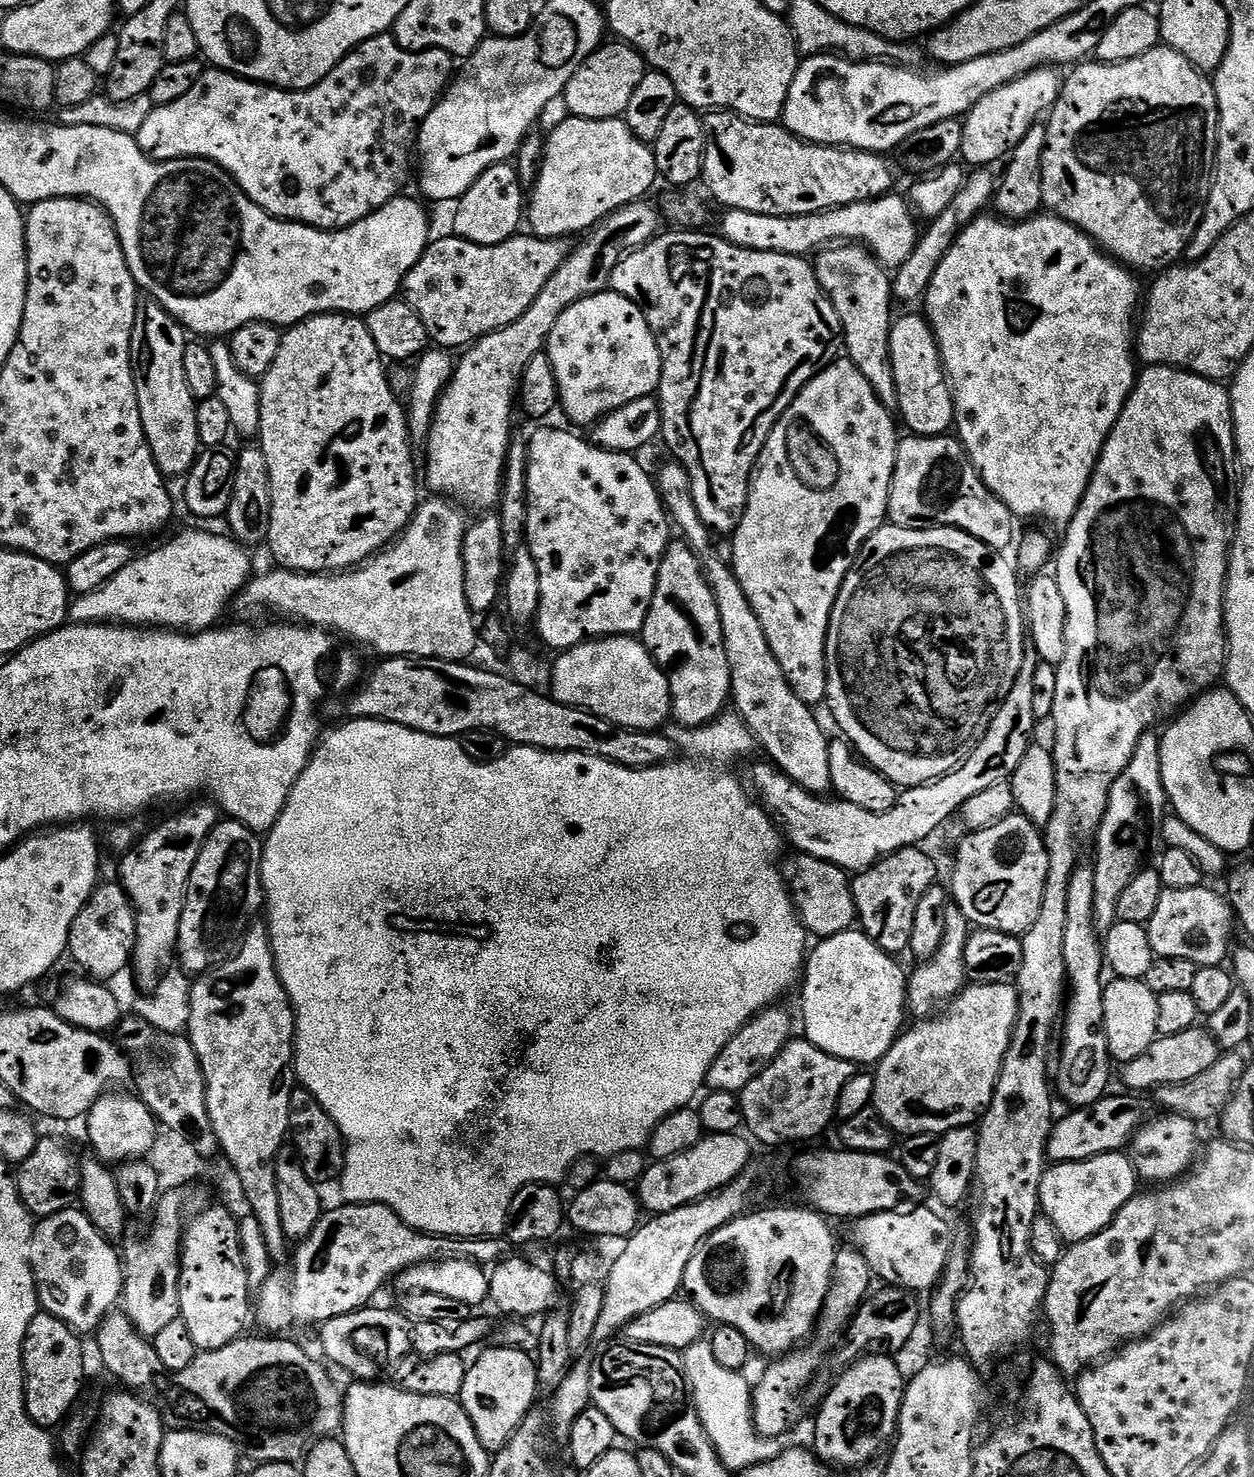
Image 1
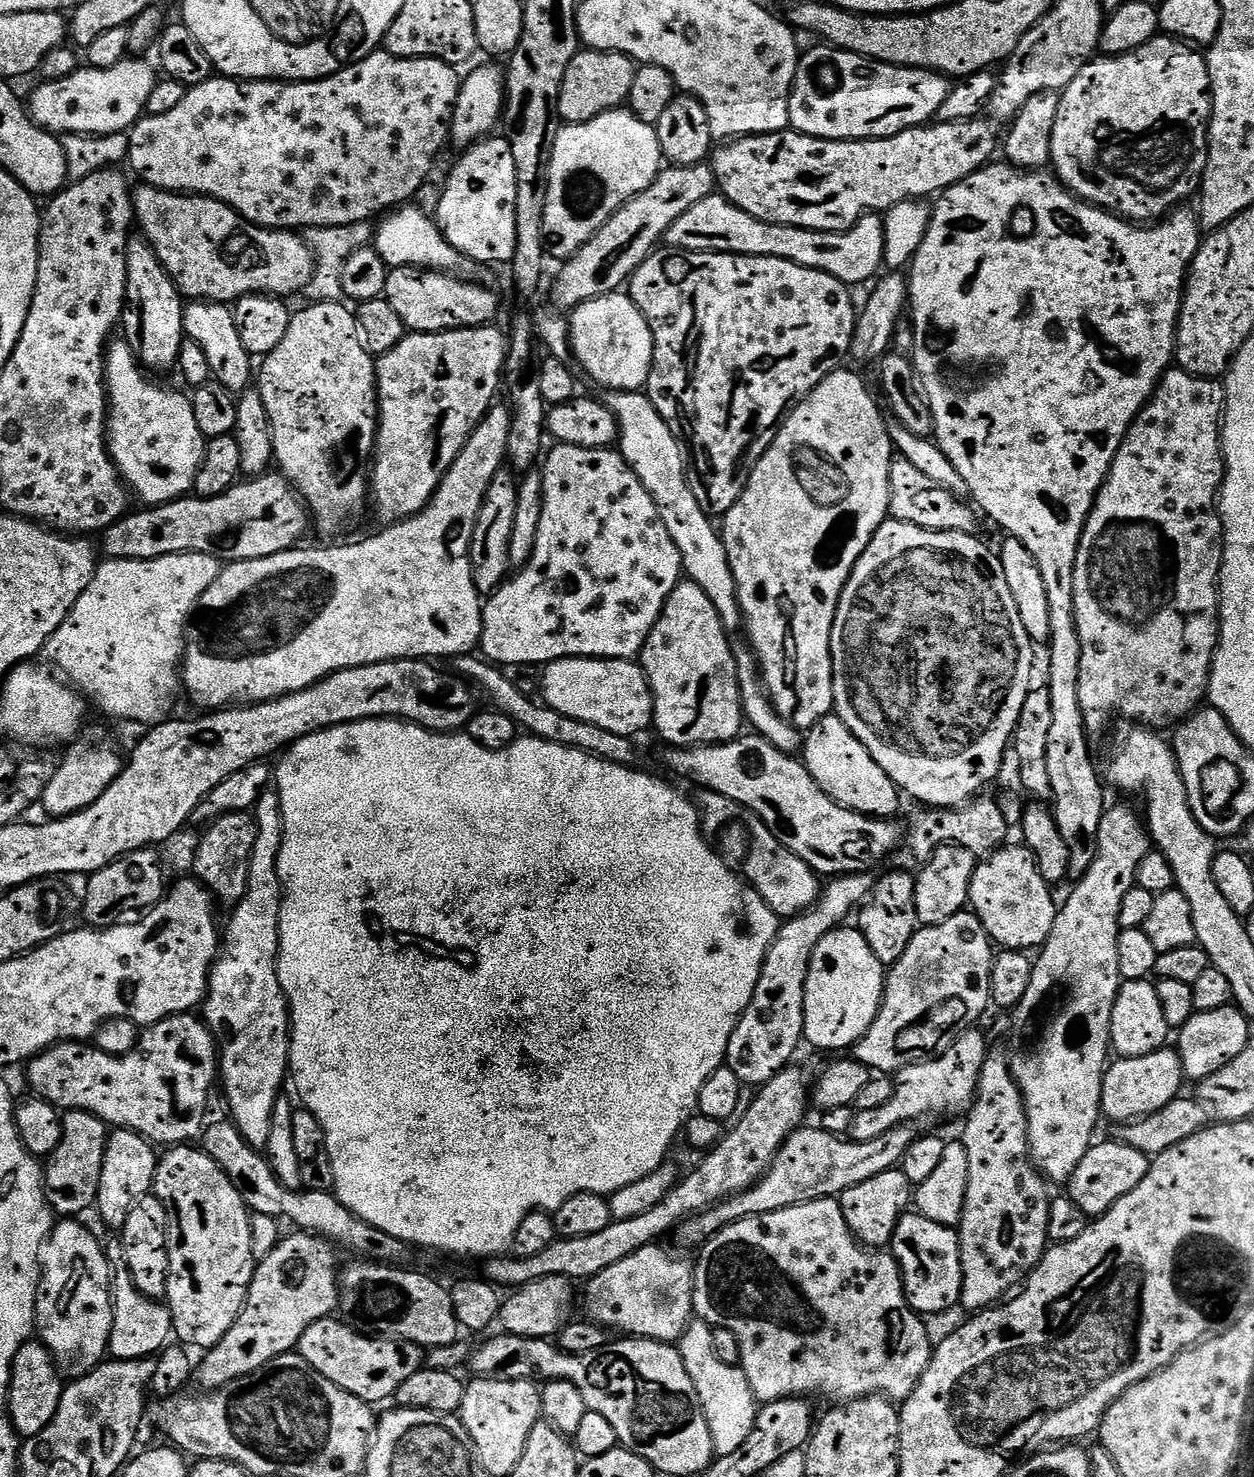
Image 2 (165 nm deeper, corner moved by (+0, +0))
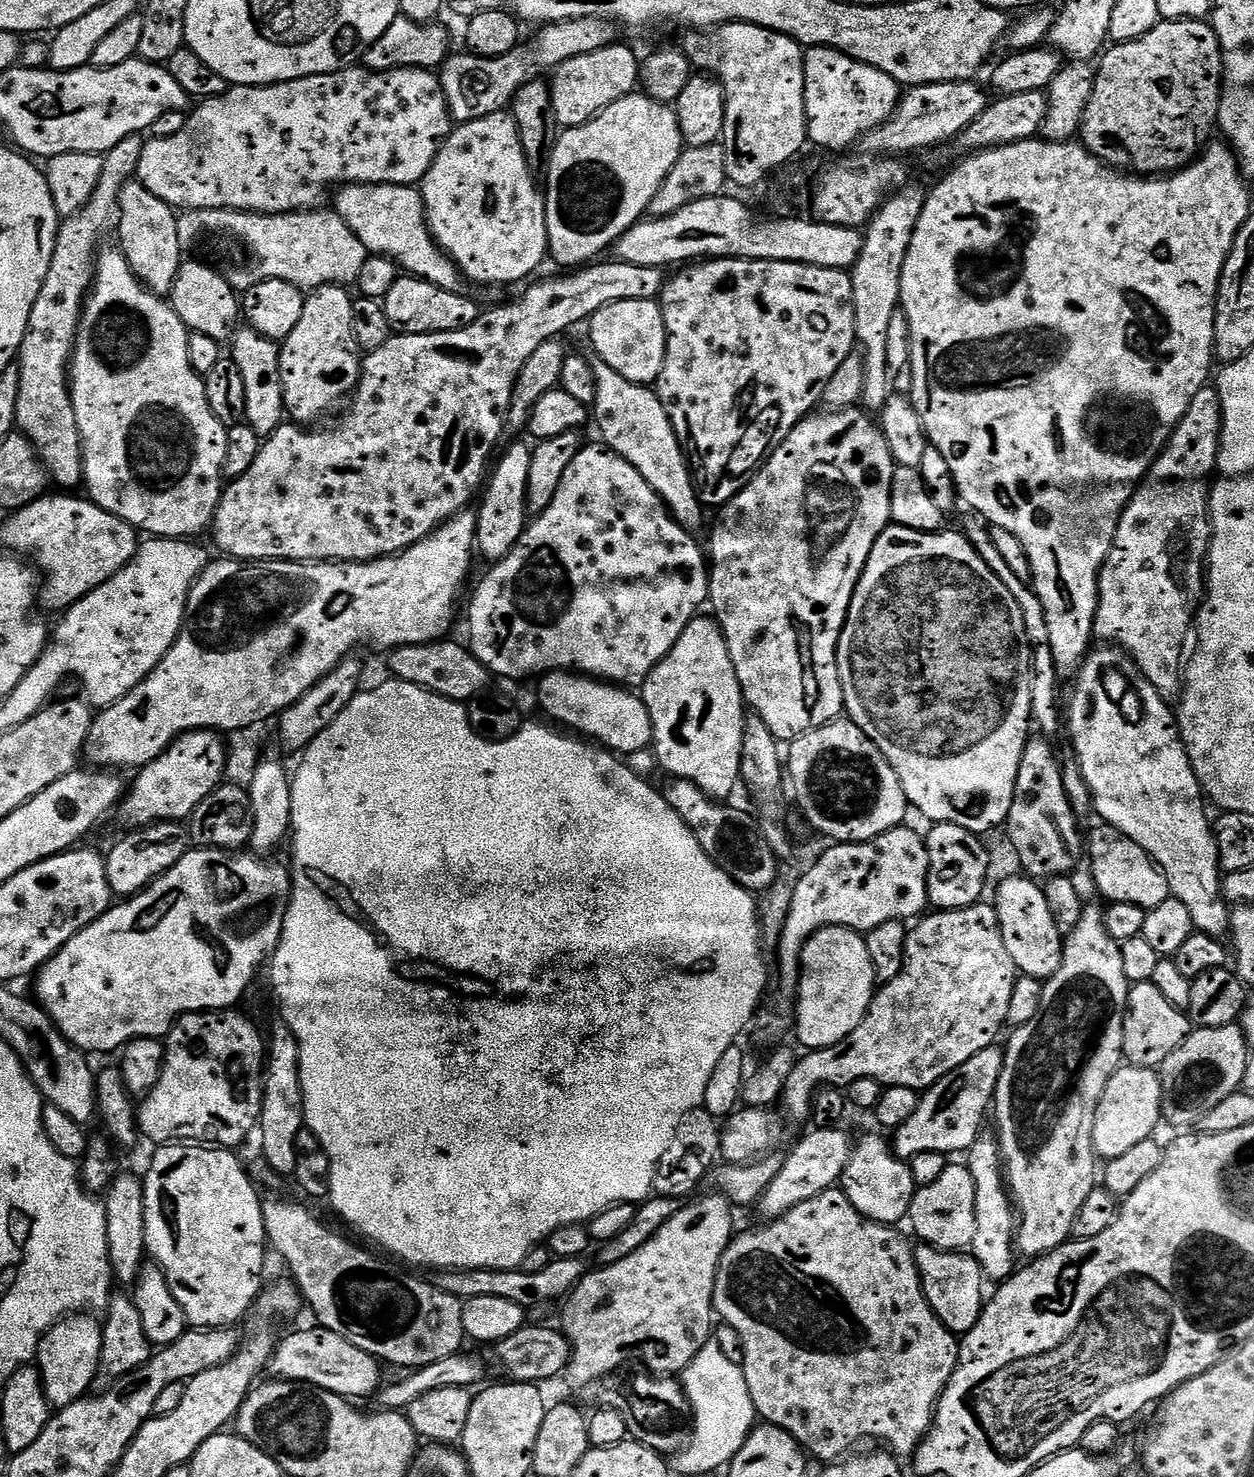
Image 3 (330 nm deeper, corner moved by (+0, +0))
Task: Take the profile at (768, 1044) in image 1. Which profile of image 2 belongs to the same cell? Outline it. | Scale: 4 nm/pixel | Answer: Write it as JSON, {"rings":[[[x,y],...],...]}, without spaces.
{"rings":[[[868,874],[838,876],[829,879],[823,885],[813,908],[806,909],[801,916],[785,919],[781,923],[780,930],[776,933],[774,942],[764,959],[762,974],[758,978],[758,986],[754,990],[754,998],[747,1010],[740,1015],[740,1021],[734,1030],[734,1034],[730,1034],[726,1066],[730,1070],[734,1070],[734,1074],[738,1074],[741,1085],[759,1086],[770,1082],[770,1078],[774,1078],[783,1068],[787,1068],[793,1063],[792,1055],[795,1054],[796,1047],[802,1044],[804,1040],[804,999],[806,998],[804,983],[810,970],[810,958],[814,954],[818,942],[822,942],[822,938],[826,938],[826,934],[830,934],[834,929],[841,927],[847,921],[844,919],[852,911],[853,915],[867,901],[873,883],[873,877]]]}

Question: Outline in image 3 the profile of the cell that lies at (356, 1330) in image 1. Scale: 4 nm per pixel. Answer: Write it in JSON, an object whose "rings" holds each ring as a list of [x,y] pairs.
{"rings":[[[319,1326],[292,1332],[277,1343],[272,1353],[270,1372],[281,1380],[294,1380],[298,1384],[311,1384],[314,1388],[325,1388],[345,1398],[368,1396],[382,1384],[382,1364],[366,1350],[358,1350],[346,1338]]]}

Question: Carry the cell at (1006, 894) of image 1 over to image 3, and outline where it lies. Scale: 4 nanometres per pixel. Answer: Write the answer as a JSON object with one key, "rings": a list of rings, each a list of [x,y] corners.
{"rings":[[[1024,874],[1011,877],[1008,881],[1002,882],[997,890],[994,907],[1002,930],[1002,942],[1006,942],[1006,951],[1010,954],[1010,958],[1014,958],[1017,973],[1043,981],[1050,979],[1058,970],[1064,957],[1065,937],[1058,930],[1058,926],[1054,926],[1054,917],[1050,914],[1050,906],[1046,906],[1046,894],[1043,887]]]}

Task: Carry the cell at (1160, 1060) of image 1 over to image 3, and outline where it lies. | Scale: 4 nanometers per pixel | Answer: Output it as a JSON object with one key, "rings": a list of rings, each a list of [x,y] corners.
{"rings":[[[1122,1066],[1106,1082],[1098,1110],[1094,1114],[1094,1150],[1101,1161],[1122,1158],[1122,1154],[1134,1150],[1138,1142],[1153,1139],[1156,1127],[1161,1127],[1162,1117],[1162,1082],[1159,1071],[1155,1068]]]}

